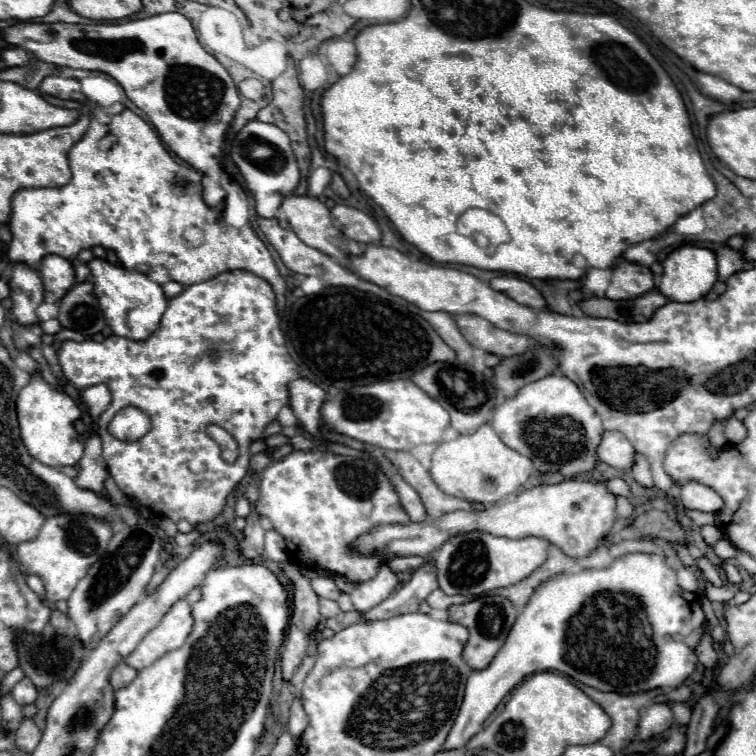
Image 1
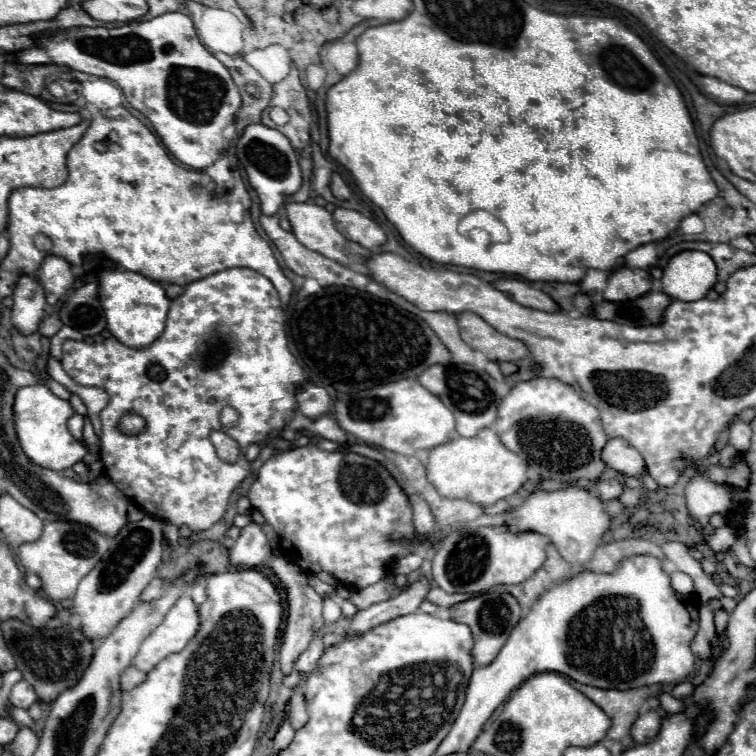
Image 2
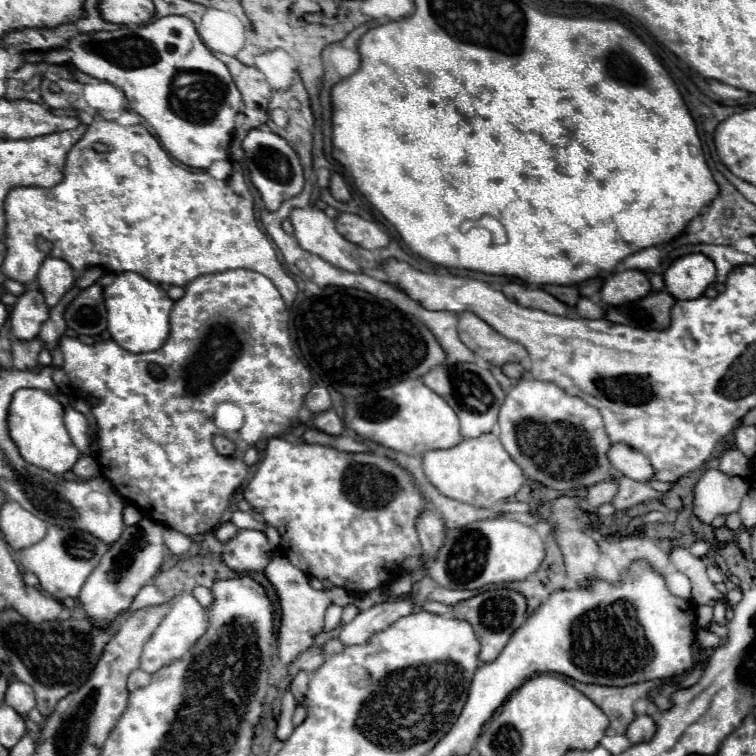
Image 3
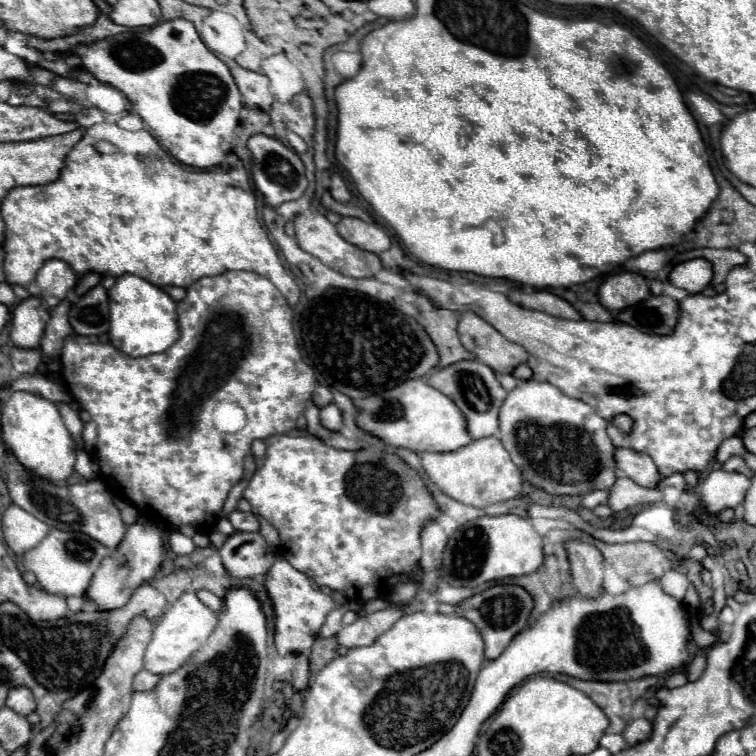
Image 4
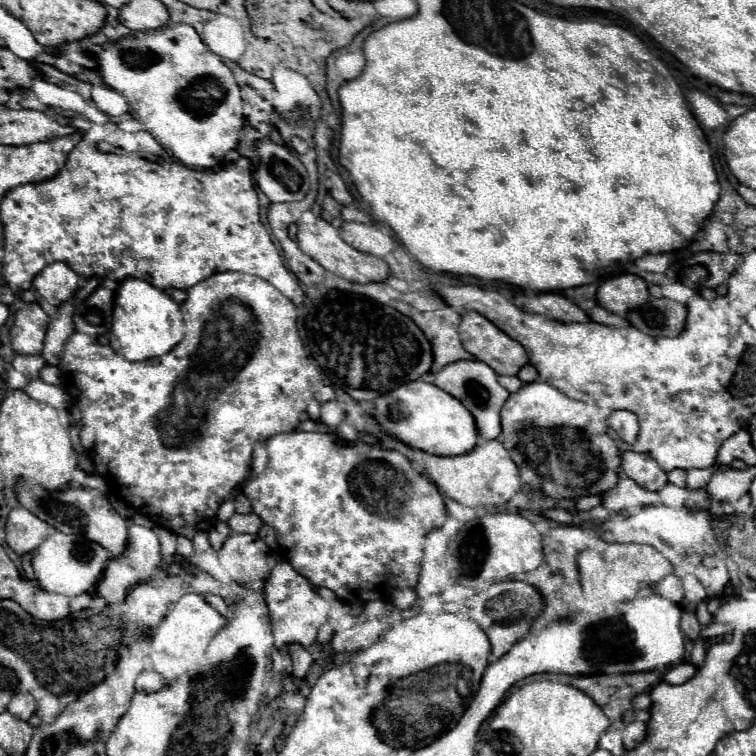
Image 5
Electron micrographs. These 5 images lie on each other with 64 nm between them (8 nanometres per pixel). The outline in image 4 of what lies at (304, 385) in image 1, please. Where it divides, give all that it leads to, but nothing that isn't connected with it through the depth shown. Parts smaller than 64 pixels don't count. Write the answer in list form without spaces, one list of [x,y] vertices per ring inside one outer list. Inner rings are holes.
[[[316,386],[314,394],[312,394],[312,402],[314,402],[318,408],[326,406],[326,404],[332,402],[332,392],[330,392],[326,386]]]

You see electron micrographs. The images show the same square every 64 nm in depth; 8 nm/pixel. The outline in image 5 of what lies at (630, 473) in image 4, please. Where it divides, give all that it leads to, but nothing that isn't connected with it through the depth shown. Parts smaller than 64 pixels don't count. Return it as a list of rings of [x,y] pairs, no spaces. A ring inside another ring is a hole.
[[[634,450],[622,452],[622,472],[644,490],[660,490],[666,484],[666,472],[648,456]]]

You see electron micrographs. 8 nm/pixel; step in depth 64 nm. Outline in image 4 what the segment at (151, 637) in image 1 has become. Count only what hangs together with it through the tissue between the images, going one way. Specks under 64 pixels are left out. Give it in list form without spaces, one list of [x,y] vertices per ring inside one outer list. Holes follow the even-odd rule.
[[[194,592],[182,594],[156,622],[156,628],[152,630],[152,640],[144,654],[144,668],[158,676],[168,676],[168,672],[176,672],[176,668],[184,666],[192,658],[192,654],[204,648],[208,636],[212,634],[212,628],[216,628],[216,616],[218,614],[202,604]]]

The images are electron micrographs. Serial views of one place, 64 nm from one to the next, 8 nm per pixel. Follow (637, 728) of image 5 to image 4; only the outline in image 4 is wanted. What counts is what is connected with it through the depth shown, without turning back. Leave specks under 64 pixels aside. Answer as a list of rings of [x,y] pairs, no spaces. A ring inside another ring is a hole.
[[[638,718],[630,722],[622,732],[628,746],[636,746],[638,742],[644,742],[650,734],[652,734],[652,724],[646,718]]]

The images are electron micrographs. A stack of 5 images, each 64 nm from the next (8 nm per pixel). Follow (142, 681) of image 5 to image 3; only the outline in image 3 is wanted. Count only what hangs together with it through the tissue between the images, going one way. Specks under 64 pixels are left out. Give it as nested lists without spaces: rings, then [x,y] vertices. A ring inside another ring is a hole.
[[[134,670],[134,672],[130,674],[130,678],[128,678],[128,688],[130,688],[130,690],[144,688],[144,686],[150,684],[150,680],[152,680],[152,676],[150,676],[148,672],[144,672],[144,670]]]

